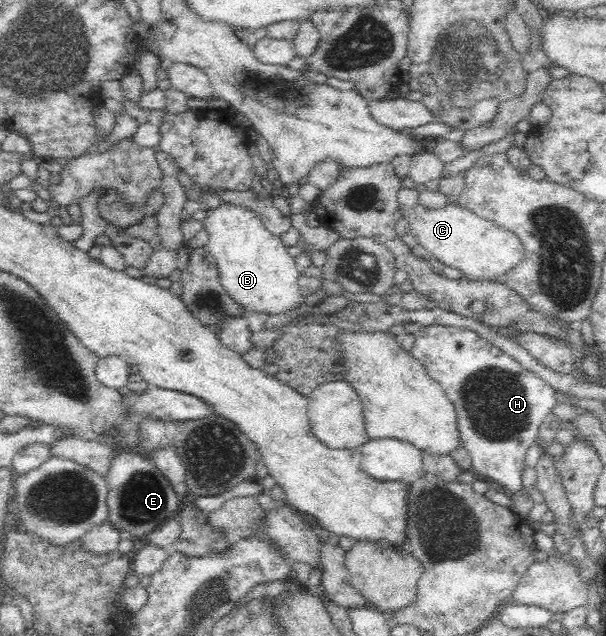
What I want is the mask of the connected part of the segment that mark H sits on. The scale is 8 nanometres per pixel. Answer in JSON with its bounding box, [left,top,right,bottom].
[412,323,557,495]

